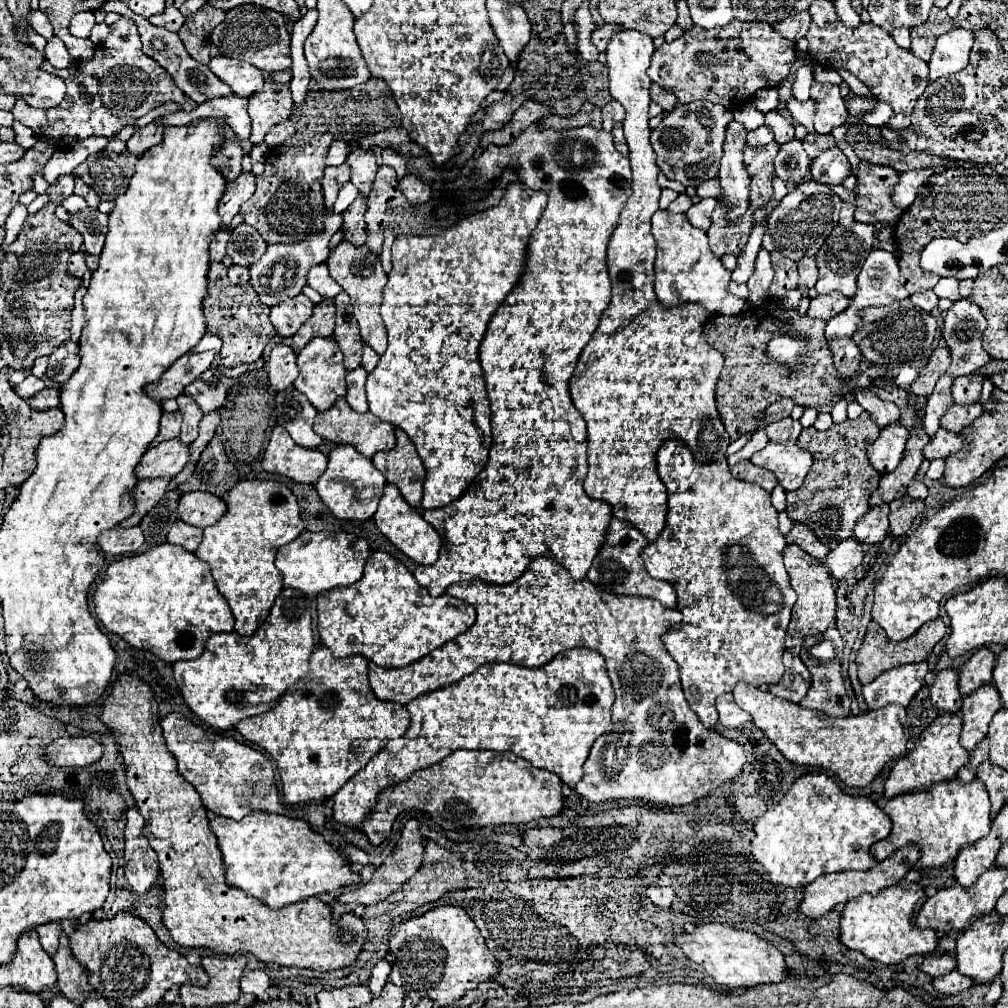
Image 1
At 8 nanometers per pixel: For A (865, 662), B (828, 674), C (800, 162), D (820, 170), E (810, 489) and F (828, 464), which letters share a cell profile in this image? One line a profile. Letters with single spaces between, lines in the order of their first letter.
A
B
C
D
E F

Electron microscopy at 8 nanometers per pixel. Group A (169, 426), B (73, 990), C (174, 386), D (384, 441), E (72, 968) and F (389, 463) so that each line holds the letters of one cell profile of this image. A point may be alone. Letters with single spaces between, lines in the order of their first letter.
A
B E
C
D
F

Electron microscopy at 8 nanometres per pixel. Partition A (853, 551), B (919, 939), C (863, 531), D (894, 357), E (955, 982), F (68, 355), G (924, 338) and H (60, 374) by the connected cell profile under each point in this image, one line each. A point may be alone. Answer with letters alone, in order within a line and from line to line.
A
B
C
D G
E
F H

